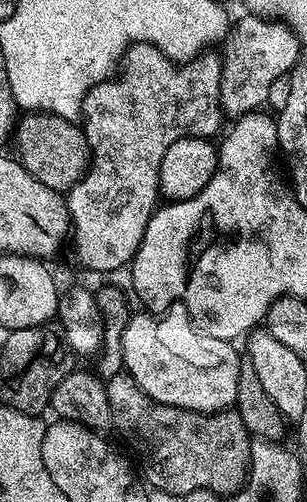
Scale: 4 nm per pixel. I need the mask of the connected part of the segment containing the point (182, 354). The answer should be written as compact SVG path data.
M179 301L161 313L131 314L122 338L122 361L124 370L156 401L189 411L225 411L234 407L236 385L240 381L240 351L229 339L212 337L199 329L186 312L185 303Z

